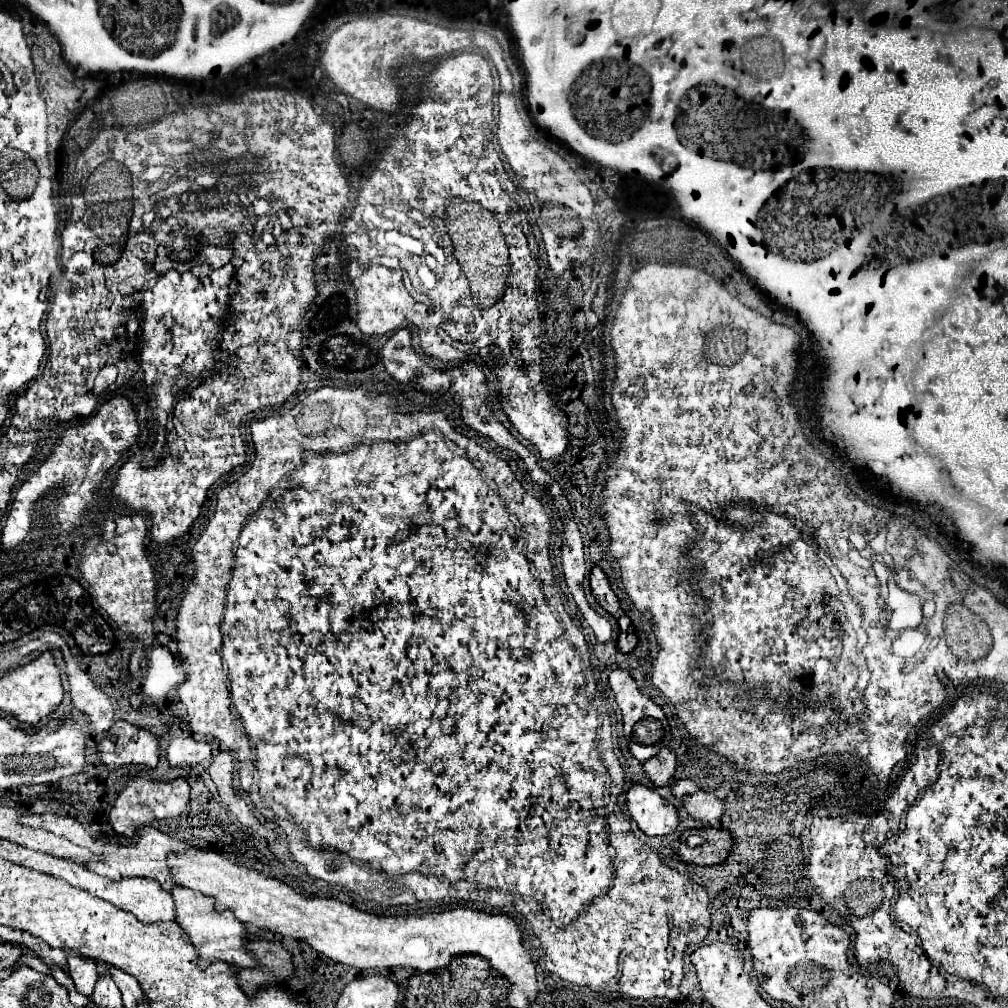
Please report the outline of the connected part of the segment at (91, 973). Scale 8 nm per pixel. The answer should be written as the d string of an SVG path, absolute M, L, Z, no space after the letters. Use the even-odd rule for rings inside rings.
M68 955L68 973L74 979L78 993L82 993L86 997L90 997L94 993L94 985L98 979L94 961L88 961L88 959L82 959L76 955Z

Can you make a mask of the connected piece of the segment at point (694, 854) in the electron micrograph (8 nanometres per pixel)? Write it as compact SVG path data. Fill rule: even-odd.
M702 827L702 829L690 829L680 835L680 847L678 855L682 861L690 865L718 865L722 863L732 849L732 837L728 831L714 829L714 827ZM690 835L702 835L704 843L690 847L686 839Z

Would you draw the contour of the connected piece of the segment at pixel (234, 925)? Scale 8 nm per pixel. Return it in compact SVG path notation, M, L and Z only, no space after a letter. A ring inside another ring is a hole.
M176 887L172 889L172 899L176 905L176 923L184 929L190 943L198 951L198 967L206 969L214 961L226 961L230 965L238 967L252 967L256 965L256 959L244 949L244 943L248 941L244 933L244 925L232 917L232 913L216 913L212 905L212 897L204 897L192 889Z

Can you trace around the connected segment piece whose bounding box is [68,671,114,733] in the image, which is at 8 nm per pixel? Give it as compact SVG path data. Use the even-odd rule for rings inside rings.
M74 671L68 677L68 683L74 707L90 719L92 729L96 733L108 731L114 723L114 711L108 695L104 695L104 691L98 689L84 671Z

